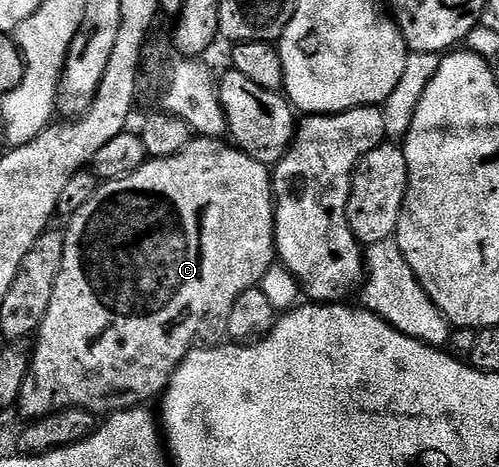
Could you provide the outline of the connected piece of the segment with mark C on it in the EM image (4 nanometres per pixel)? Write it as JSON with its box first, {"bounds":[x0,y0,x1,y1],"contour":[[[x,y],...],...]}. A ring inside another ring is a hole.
{"bounds":[17,137,277,420],"contour":[[[192,137],[191,143],[181,148],[181,152],[168,158],[152,158],[129,176],[104,181],[89,204],[70,215],[68,222],[71,223],[65,226],[65,252],[53,288],[53,300],[49,300],[49,312],[45,312],[45,320],[37,331],[31,351],[31,367],[25,376],[25,384],[21,384],[17,410],[27,420],[43,418],[71,406],[79,406],[96,416],[110,416],[120,410],[134,410],[140,404],[147,404],[150,398],[158,399],[166,391],[176,368],[192,350],[200,344],[215,344],[228,337],[229,312],[233,310],[233,304],[237,304],[237,296],[258,287],[265,272],[277,262],[272,171],[264,162],[250,158],[238,146],[218,138]]]}

